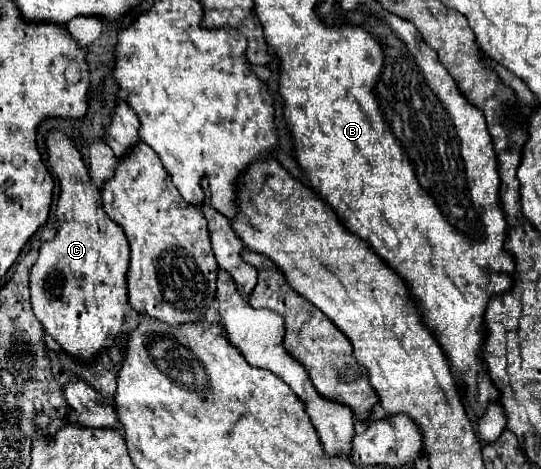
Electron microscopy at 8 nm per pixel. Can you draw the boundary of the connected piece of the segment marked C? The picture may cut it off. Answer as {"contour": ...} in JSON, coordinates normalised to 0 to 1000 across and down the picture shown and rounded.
{"contour":[[[92,277],[85,290],[85,324],[89,324],[92,362],[111,384],[111,422],[104,443],[111,482],[104,490],[100,512],[78,516],[70,554],[59,567],[55,580],[59,661],[74,682],[74,691],[96,712],[96,721],[111,733],[111,742],[122,755],[144,759],[152,768],[170,768],[177,751],[211,733],[211,721],[226,708],[226,691],[233,682],[233,648],[237,648],[233,580],[237,580],[237,550],[240,550],[237,512],[229,495],[222,495],[222,482],[200,469],[200,456],[192,452],[185,426],[185,401],[166,380],[163,354],[155,350],[152,328],[137,311],[133,294],[126,294],[118,281]]]}

